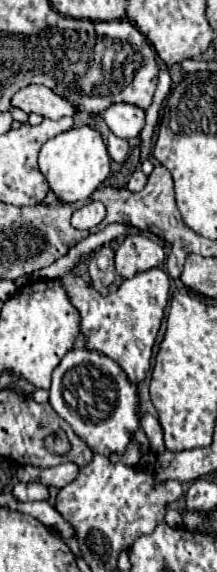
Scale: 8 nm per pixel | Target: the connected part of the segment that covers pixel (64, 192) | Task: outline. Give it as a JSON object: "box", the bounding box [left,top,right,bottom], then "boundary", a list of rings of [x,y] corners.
{"box":[38,124,110,204],"boundary":[[[86,124],[50,138],[38,154],[38,166],[56,198],[70,204],[90,198],[90,194],[102,186],[102,182],[110,174],[110,156],[100,138],[100,132],[94,126]]]}

